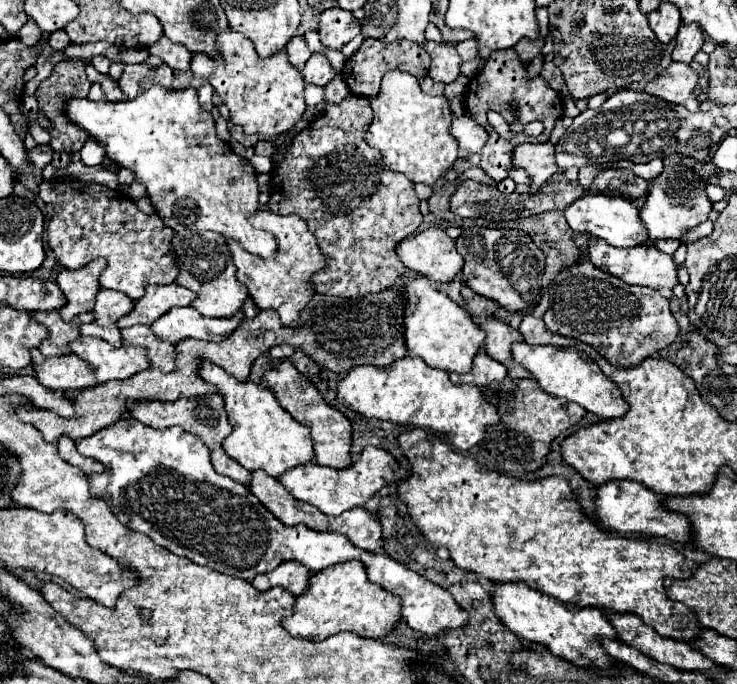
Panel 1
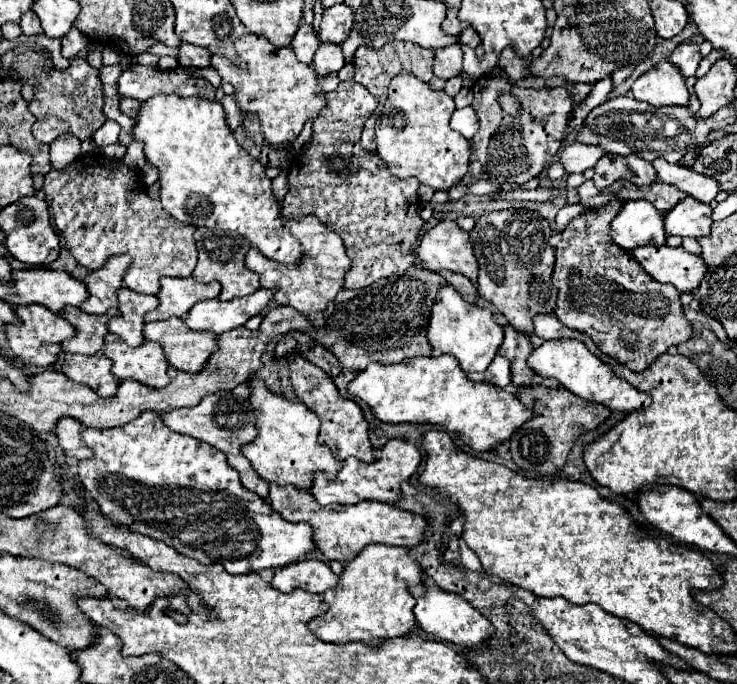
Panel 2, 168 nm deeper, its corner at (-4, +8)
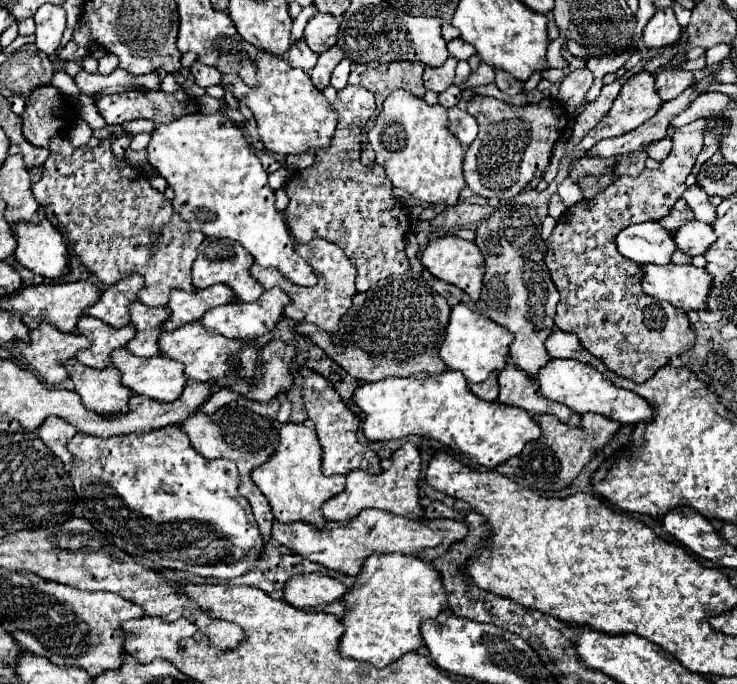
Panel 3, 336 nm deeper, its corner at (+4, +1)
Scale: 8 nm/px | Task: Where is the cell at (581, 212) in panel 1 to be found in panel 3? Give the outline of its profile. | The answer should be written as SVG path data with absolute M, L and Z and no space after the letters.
M645 221L625 227L615 237L615 245L623 257L639 265L643 263L665 265L671 261L671 253L675 251L671 233L663 229L657 221Z

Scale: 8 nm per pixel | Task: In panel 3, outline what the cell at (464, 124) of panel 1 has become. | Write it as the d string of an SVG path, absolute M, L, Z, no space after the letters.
M457 107L449 109L447 127L463 145L471 145L471 141L477 137L477 121L467 111L461 111Z

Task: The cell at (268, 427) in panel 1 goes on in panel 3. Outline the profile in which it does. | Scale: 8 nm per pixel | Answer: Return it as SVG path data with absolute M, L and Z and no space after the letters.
M275 419L269 423L277 433L279 443L275 451L269 455L269 459L263 465L253 469L251 473L253 483L267 497L277 521L283 521L283 523L309 521L315 525L323 525L325 517L321 515L321 505L333 495L343 491L345 475L325 477L321 473L321 447L317 443L317 435L313 427L305 423L291 423L291 421L279 423Z

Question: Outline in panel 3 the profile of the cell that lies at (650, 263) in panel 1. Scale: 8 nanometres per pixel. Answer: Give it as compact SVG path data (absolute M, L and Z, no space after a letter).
M641 265L643 291L655 299L669 301L679 309L705 309L709 293L709 275L693 265Z

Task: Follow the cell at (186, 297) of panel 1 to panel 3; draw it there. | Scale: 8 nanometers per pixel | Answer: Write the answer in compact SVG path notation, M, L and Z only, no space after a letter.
M221 283L211 285L207 289L197 289L195 293L185 293L179 289L171 291L171 299L167 303L171 315L161 325L161 331L173 331L173 327L181 327L181 323L193 323L199 321L199 317L209 309L223 303L231 303L233 293L229 287L223 287Z

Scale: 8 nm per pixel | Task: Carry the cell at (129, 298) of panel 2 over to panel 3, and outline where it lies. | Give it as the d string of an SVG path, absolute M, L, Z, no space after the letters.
M139 301L129 305L131 323L135 327L135 337L127 343L127 349L137 357L153 357L157 351L157 335L161 333L159 325L169 317L165 307L145 307Z

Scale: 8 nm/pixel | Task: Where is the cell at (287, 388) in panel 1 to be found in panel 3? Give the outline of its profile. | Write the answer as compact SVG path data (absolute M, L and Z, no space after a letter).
M307 367L299 369L301 377L303 377L303 405L307 409L309 419L315 425L319 443L321 443L321 451L323 451L323 473L325 475L347 475L353 469L363 469L367 473L379 473L381 465L379 465L379 457L375 451L371 451L367 445L357 441L357 429L359 429L359 417L355 417L347 405L341 401L341 397L337 395L337 391L333 389L333 385L323 379L319 373L309 371Z

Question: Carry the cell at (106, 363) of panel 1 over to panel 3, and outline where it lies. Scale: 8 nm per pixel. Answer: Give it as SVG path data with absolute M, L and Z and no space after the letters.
M117 349L117 351L111 353L111 363L121 373L121 383L125 387L129 387L137 395L145 395L145 397L149 397L153 401L159 401L159 403L169 403L169 401L177 399L177 395L181 395L181 391L187 383L181 363L171 361L167 357L143 359L143 357L131 355L127 349Z

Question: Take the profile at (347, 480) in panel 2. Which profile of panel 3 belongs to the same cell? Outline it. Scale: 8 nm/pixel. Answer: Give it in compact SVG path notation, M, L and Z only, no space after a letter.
M405 443L403 447L399 447L397 451L393 451L391 455L391 467L381 471L379 475L371 475L365 473L361 469L355 469L351 473L347 473L347 485L345 489L331 497L323 507L321 513L325 519L337 519L337 521L349 521L353 515L357 515L357 511L373 507L373 509L383 509L407 519L421 519L423 515L423 507L419 505L419 451L413 443Z

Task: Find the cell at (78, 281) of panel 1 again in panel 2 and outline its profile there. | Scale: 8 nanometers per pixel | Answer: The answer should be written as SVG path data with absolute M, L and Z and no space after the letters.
M113 256L103 268L89 272L85 284L89 286L89 298L79 306L87 314L103 314L109 308L117 308L117 292L123 286L123 276L129 270L129 256Z

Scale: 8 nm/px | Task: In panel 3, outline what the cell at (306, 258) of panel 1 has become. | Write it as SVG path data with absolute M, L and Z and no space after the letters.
M321 237L313 239L307 245L295 245L295 251L315 271L317 285L313 285L313 287L293 285L285 277L281 277L281 273L273 271L273 269L259 267L257 263L253 263L249 271L251 271L253 279L259 281L261 287L265 287L265 289L281 287L291 297L291 303L285 307L285 315L287 317L291 317L293 321L309 321L309 323L321 327L323 331L327 331L331 335L334 342L339 344L341 343L341 339L336 336L337 323L339 323L341 315L345 315L345 311L351 307L351 297L355 295L355 275L357 275L357 269L351 265L351 261L345 257L345 253L337 245L333 245L331 241L321 239Z

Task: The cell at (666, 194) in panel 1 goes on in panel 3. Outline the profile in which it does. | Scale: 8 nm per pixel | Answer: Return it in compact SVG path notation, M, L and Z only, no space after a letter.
M691 219L691 221L685 221L673 233L673 241L675 241L679 251L693 257L693 255L703 255L705 253L705 249L715 241L715 233L713 233L711 225Z

